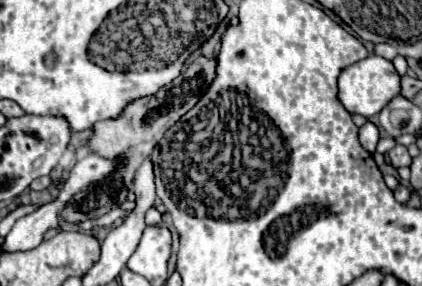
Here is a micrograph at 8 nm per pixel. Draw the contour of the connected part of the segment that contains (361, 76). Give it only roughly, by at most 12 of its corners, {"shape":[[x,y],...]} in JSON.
{"shape":[[380,55],[346,67],[338,95],[368,119],[400,95],[400,75]]}

